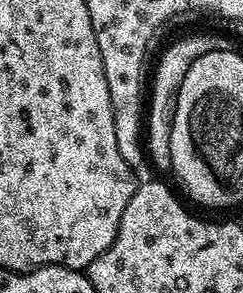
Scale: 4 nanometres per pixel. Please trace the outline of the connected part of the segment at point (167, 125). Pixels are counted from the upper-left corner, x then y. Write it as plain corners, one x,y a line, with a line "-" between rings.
186,35
175,43
170,43
162,51
158,64
152,67
152,82
148,87
148,111
154,116
148,119
148,159
155,163
162,171
169,172
170,166
170,134
172,133
172,121
174,120
174,102
178,100
178,90
184,81
184,73
196,61
196,57
204,57
209,51
221,51
227,46
226,39
222,35

